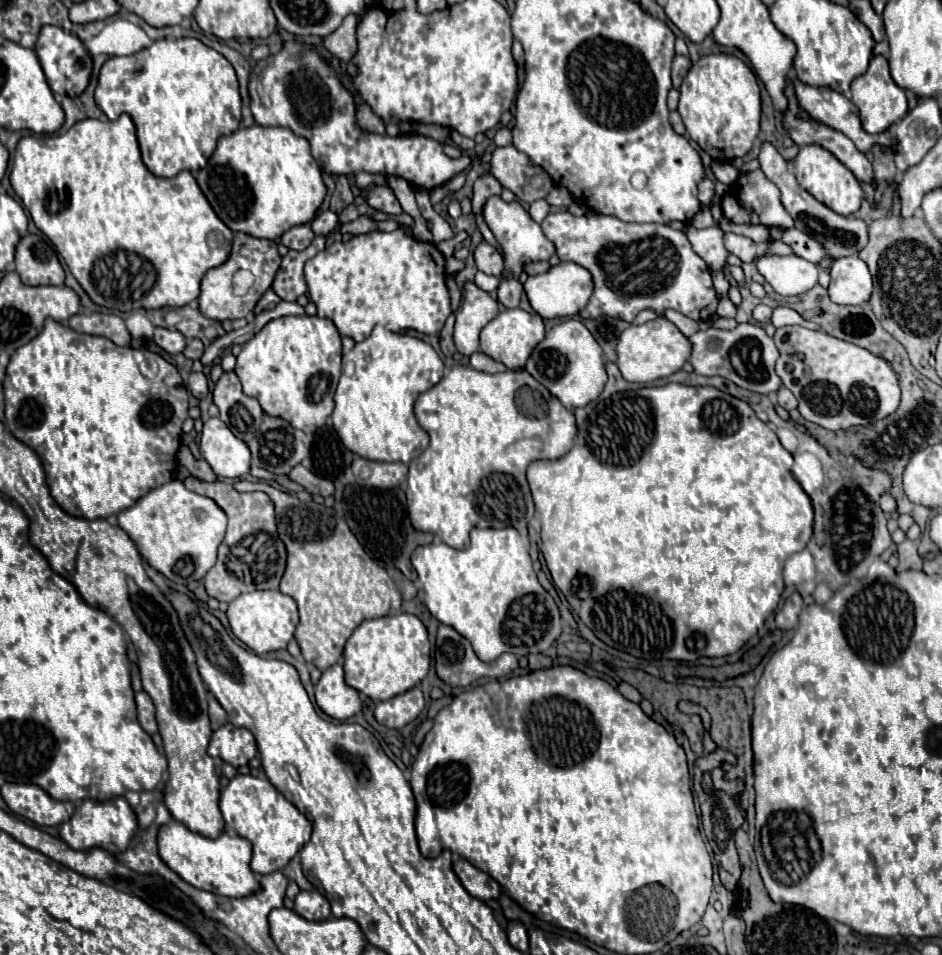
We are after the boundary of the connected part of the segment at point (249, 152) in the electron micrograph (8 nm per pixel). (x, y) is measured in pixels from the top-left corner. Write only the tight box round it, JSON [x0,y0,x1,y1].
[196,125,326,239]

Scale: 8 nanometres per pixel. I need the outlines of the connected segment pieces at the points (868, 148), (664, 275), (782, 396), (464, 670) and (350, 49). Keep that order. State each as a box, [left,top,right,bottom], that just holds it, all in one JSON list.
[[792,75,894,155],[542,211,718,323],[776,387,796,411],[434,625,518,687],[322,13,356,61]]

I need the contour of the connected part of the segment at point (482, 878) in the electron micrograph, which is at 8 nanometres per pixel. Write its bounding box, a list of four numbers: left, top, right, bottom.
[452,859,500,901]

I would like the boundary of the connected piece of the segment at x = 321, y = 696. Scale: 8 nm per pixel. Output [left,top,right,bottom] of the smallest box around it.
[316,663,362,721]

